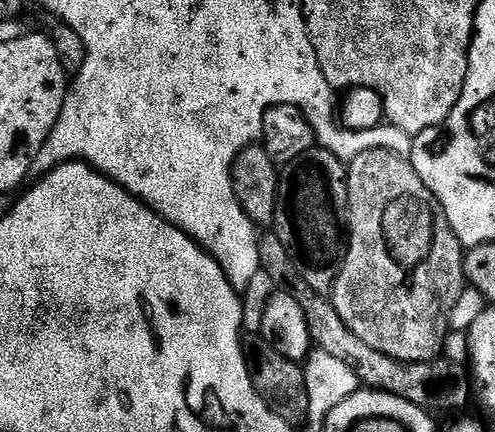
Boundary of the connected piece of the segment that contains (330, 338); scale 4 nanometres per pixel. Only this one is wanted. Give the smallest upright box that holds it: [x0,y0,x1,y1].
[258,234,472,414]

